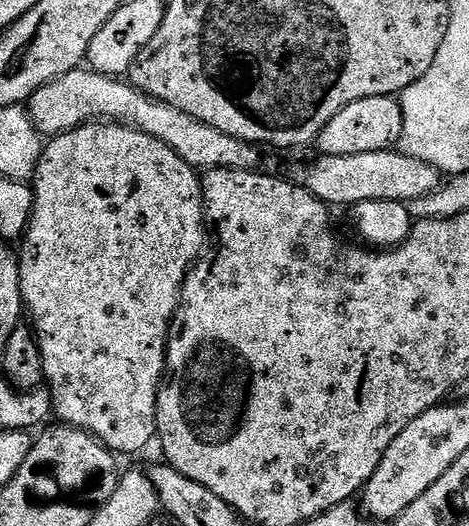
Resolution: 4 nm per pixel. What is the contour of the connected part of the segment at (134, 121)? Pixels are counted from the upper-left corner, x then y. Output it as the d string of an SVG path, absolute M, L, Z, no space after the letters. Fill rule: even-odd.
M77 69L42 85L42 89L38 89L28 98L26 110L32 118L34 129L41 137L65 135L66 132L93 121L111 121L162 141L167 147L174 149L174 153L178 153L182 161L205 172L215 171L218 167L251 171L261 166L259 146L243 143L226 133L218 133L218 129L170 105L159 103L148 95L141 95L131 82L97 75L91 69Z

